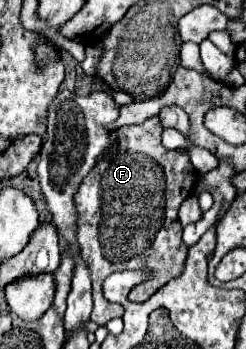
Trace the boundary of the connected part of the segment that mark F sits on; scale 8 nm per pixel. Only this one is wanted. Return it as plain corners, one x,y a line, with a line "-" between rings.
153,116
143,124
119,128
113,134
117,146
97,160
97,166
85,176
75,194
79,212
77,240
81,244
81,254
89,264
93,282
91,320
99,326
123,316
123,308
103,296
101,284
109,274
123,270
149,272
149,280
143,280
129,292
131,302
145,302
157,288
183,270
187,246
181,240
183,228
177,210
189,192
193,194
197,170
187,154
163,148
161,130
159,116

